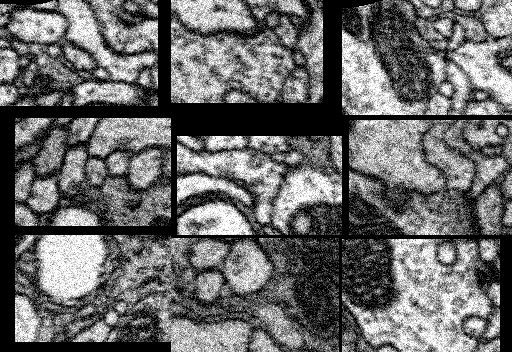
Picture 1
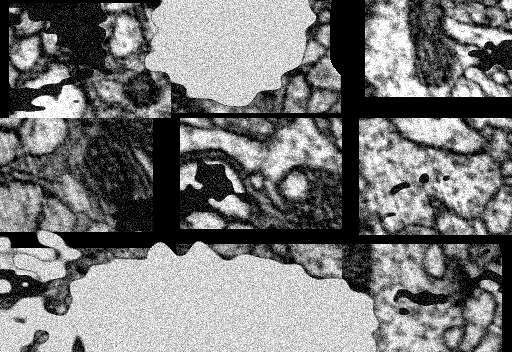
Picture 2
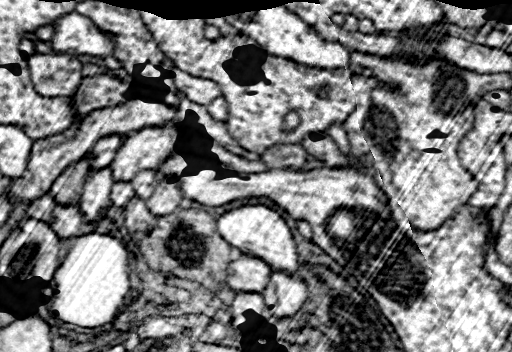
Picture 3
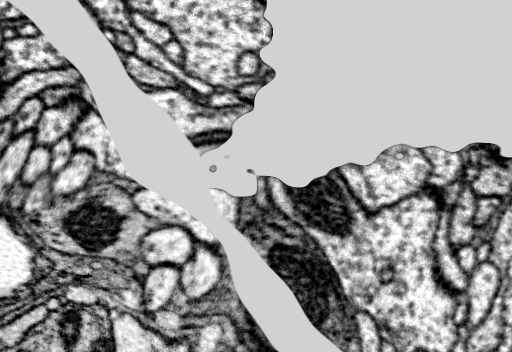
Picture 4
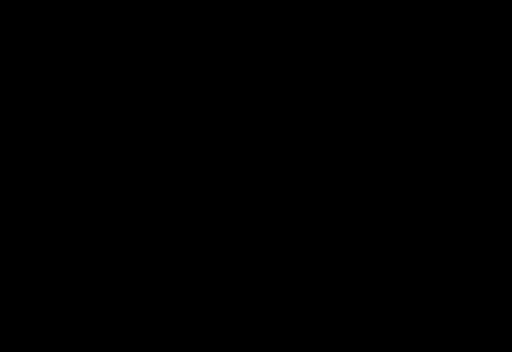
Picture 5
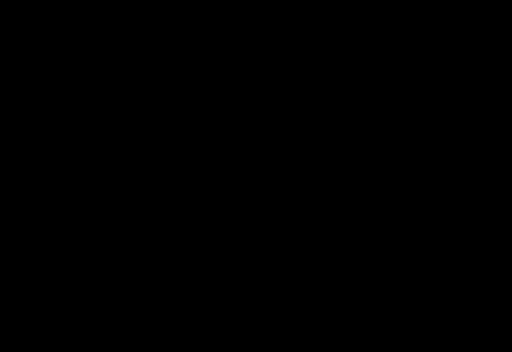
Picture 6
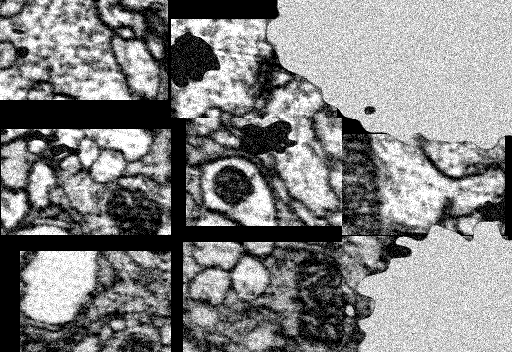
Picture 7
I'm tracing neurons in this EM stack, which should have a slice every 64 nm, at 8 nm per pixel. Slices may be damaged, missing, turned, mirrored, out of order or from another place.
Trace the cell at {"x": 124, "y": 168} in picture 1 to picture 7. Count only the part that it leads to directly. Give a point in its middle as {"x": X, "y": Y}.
{"x": 88, "y": 152}

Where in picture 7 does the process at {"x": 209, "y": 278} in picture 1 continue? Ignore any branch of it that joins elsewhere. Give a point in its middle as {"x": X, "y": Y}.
{"x": 211, "y": 286}

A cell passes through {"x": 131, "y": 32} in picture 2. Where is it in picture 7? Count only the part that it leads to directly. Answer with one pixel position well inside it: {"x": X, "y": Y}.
{"x": 111, "y": 166}

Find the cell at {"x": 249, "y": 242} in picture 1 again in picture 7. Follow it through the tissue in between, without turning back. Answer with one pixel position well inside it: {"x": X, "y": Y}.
{"x": 250, "y": 278}

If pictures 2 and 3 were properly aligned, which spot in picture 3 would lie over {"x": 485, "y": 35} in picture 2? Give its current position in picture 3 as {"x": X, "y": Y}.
{"x": 501, "y": 58}

